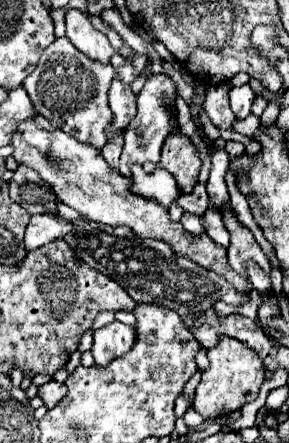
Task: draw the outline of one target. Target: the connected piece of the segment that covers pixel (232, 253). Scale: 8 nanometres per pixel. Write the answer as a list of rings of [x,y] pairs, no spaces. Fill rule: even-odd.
[[[228,206],[222,210],[222,218],[230,232],[228,264],[232,266],[232,270],[244,276],[244,260],[256,260],[256,264],[260,264],[260,268],[264,268],[264,272],[270,274],[272,266],[270,266],[266,254],[262,252],[262,248],[258,246],[258,242],[254,240],[252,232],[238,222],[238,218],[230,212]]]

